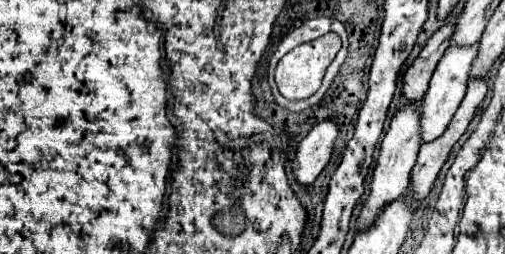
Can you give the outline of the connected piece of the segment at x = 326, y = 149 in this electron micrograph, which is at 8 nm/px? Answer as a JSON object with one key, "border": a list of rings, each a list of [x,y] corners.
{"border":[[[328,117],[312,127],[312,131],[300,141],[292,171],[304,185],[312,183],[320,171],[328,165],[336,139],[340,137],[340,125],[336,117]]]}

